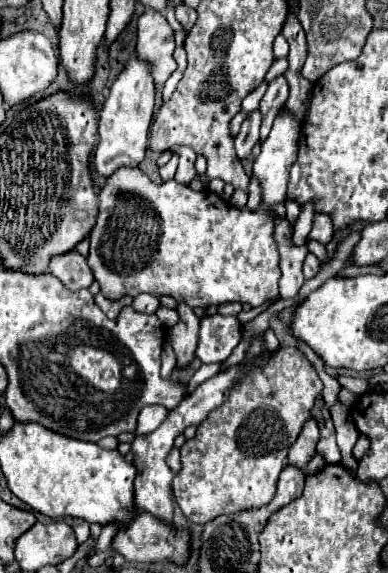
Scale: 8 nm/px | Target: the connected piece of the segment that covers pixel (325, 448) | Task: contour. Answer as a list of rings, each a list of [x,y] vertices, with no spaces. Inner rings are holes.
[[[334,434],[332,436],[328,436],[328,440],[320,440],[320,444],[318,444],[318,454],[322,454],[322,458],[330,464],[330,462],[338,462],[340,460],[340,450],[338,450],[338,446],[334,444]]]

